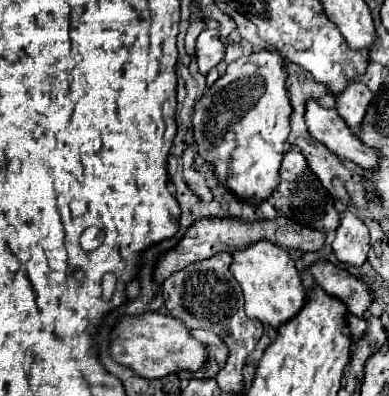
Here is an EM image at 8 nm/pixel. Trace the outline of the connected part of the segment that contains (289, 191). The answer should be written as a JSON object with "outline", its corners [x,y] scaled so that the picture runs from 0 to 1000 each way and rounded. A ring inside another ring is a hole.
{"outline":[[[746,371],[746,381],[730,391],[730,407],[720,422],[720,452],[725,452],[720,472],[694,497],[694,508],[715,538],[725,538],[730,548],[740,548],[781,573],[817,578],[817,583],[859,583],[869,573],[874,543],[859,528],[859,508],[853,508],[848,487],[802,442],[802,432],[792,427],[787,407],[776,402],[776,386],[766,371]]]}

